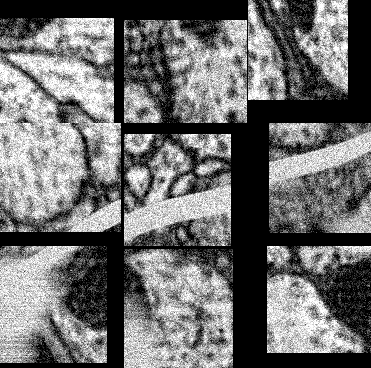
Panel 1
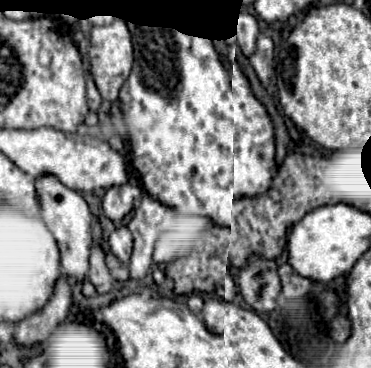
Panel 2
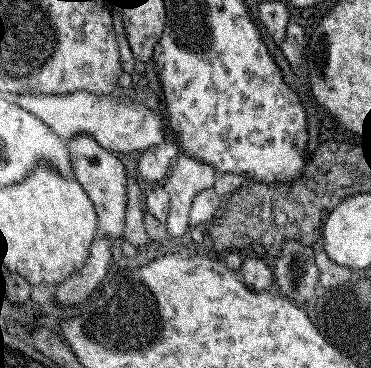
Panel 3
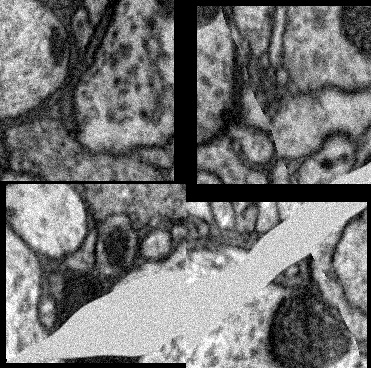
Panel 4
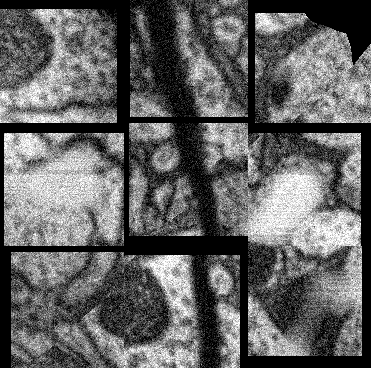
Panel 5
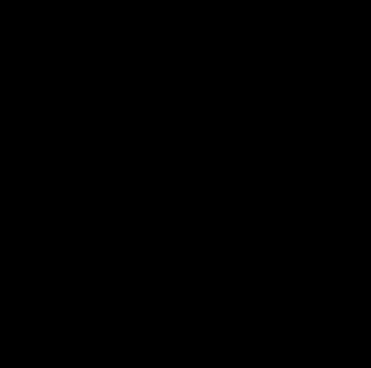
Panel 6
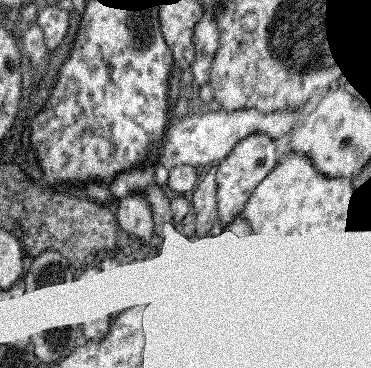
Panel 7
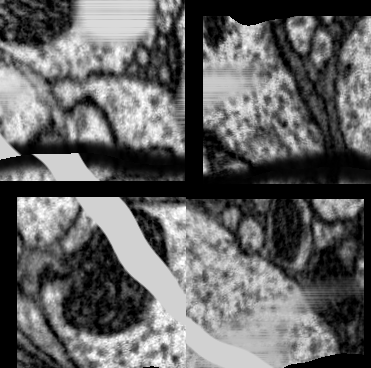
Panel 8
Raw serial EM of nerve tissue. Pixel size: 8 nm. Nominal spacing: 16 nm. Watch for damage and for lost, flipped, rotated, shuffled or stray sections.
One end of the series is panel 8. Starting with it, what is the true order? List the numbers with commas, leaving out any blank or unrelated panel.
8, 7, 5, 4, 3, 2, 1

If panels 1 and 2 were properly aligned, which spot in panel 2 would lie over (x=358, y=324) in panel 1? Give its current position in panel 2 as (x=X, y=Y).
(x=313, y=363)

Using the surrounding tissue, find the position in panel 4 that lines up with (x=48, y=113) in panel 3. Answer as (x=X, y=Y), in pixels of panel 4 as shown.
(x=367, y=109)

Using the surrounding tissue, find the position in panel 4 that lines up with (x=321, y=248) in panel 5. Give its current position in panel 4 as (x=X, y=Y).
(x=59, y=247)

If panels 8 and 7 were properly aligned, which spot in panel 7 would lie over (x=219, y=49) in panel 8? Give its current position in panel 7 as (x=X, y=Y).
(x=138, y=47)

